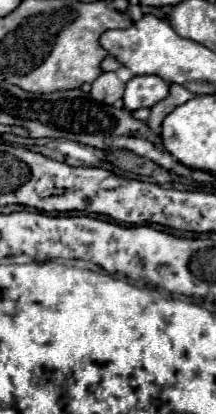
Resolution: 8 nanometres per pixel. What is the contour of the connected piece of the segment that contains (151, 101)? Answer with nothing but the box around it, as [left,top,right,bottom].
[124,76,170,112]

